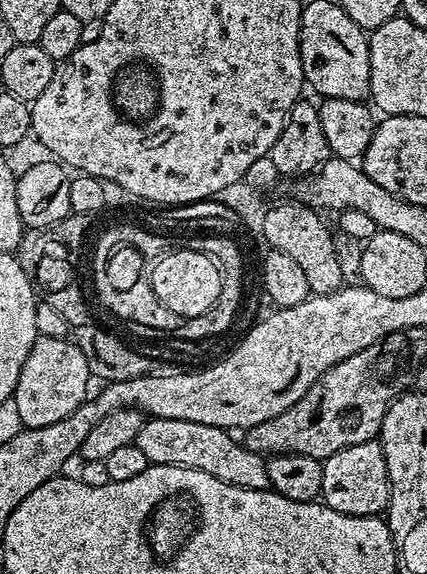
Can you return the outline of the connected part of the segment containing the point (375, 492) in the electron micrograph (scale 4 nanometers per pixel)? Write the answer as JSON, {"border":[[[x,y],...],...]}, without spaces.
{"border":[[[368,439],[365,443],[344,447],[339,453],[327,457],[321,464],[323,485],[320,498],[326,507],[335,509],[344,515],[367,517],[380,516],[389,510],[389,478],[387,461],[377,439]]]}

